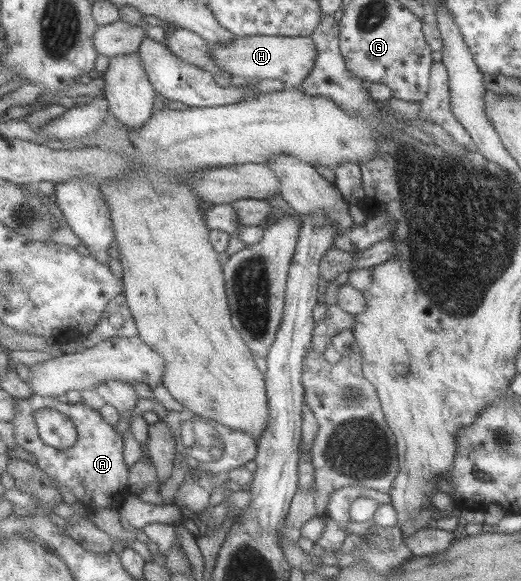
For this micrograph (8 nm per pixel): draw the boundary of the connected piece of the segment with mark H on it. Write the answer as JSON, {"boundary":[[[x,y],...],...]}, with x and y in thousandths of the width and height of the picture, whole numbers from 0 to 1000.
{"boundary":[[[455,62],[436,76],[407,79],[413,108],[443,131],[491,133],[493,138],[539,136],[551,148],[564,151],[580,150],[608,108],[608,77],[599,62]]]}

